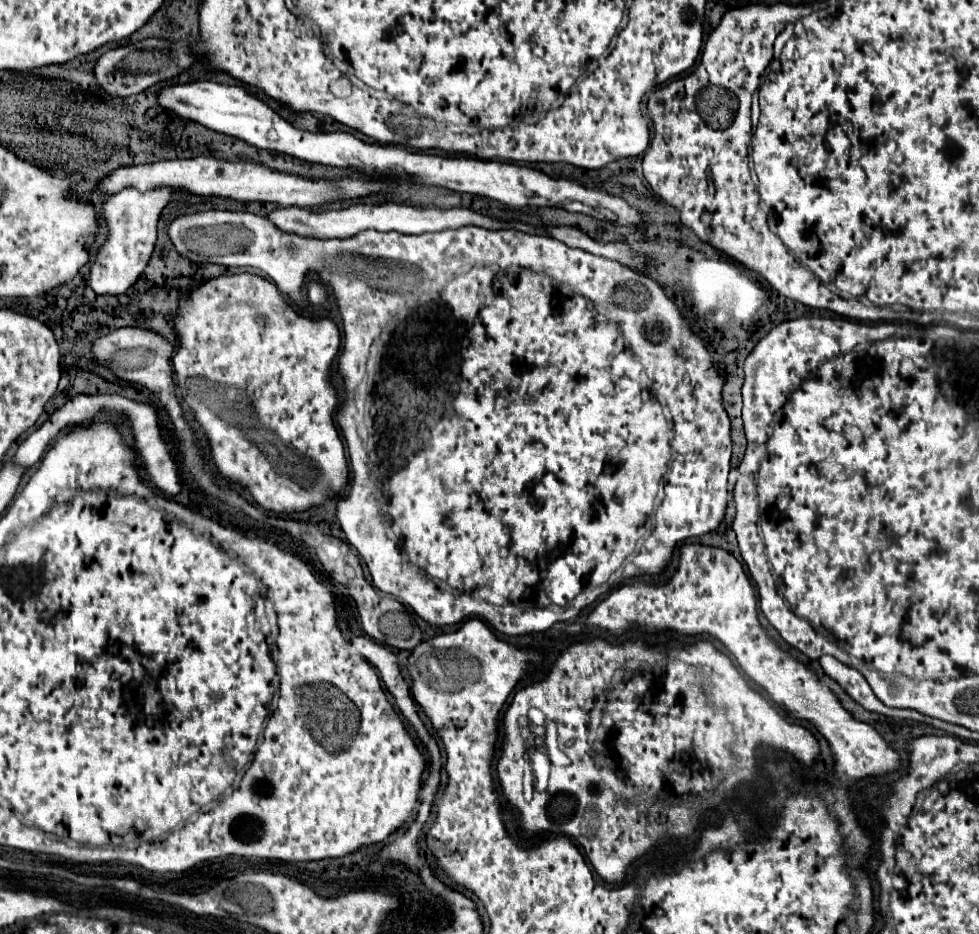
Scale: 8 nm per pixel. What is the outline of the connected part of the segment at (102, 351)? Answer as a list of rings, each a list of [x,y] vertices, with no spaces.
[[[118,328],[106,336],[96,338],[92,344],[92,354],[96,364],[106,364],[120,380],[146,386],[152,394],[156,394],[160,404],[166,408],[168,416],[176,420],[176,414],[180,414],[180,402],[176,398],[176,386],[172,380],[172,346],[164,338],[142,328]]]

